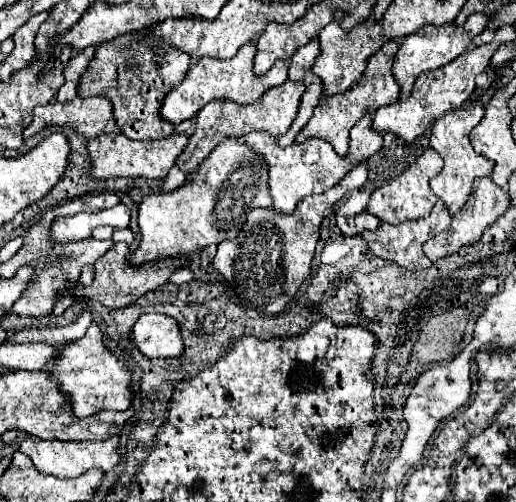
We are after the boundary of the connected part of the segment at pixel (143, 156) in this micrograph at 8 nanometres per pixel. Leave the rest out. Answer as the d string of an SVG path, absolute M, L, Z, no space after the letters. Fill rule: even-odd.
M122 133L98 135L98 139L88 143L88 151L90 151L90 159L92 159L92 175L96 179L110 179L110 177L162 179L168 175L174 161L178 159L178 155L184 151L186 143L188 143L186 133L180 133L180 135L174 133L170 137L156 139L156 141L134 141Z

